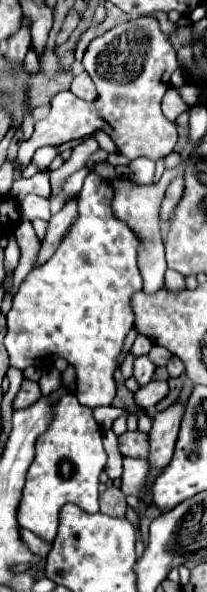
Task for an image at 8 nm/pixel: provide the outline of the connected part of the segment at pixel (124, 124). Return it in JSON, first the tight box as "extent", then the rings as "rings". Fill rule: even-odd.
{"extent":[16,16,188,166],"rings":[[[144,16],[104,32],[90,42],[82,64],[96,82],[98,98],[94,102],[84,102],[72,92],[58,92],[52,100],[50,114],[40,120],[34,126],[34,134],[22,142],[16,164],[26,166],[34,150],[40,146],[66,144],[68,140],[86,136],[96,129],[112,136],[120,152],[131,161],[138,156],[148,156],[157,161],[160,156],[170,154],[176,144],[176,126],[172,126],[170,120],[176,120],[178,114],[188,108],[188,104],[178,96],[176,90],[164,96],[164,92],[170,88],[172,68],[178,68],[178,60],[168,38],[164,32],[160,32],[158,20]],[[162,96],[164,114],[160,110]]]}

